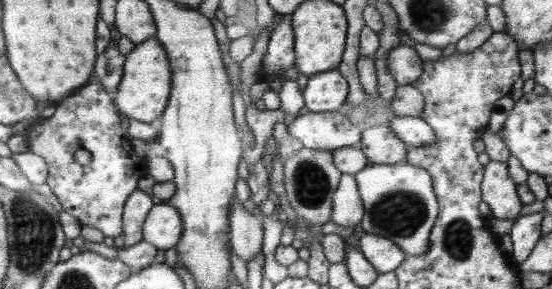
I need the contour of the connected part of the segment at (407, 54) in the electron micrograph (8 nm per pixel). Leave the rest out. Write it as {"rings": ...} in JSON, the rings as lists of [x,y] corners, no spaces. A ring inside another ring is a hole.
{"rings":[[[398,45],[388,50],[388,70],[398,85],[412,85],[424,74],[424,61],[417,49]]]}

